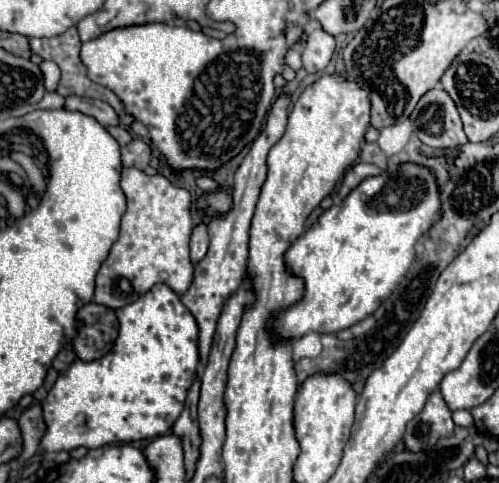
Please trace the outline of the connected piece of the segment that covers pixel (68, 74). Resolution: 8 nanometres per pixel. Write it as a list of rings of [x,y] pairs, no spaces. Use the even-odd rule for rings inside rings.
[[[70,27],[66,33],[58,35],[58,37],[50,37],[50,39],[28,39],[30,43],[30,49],[32,53],[40,55],[42,59],[50,59],[50,61],[56,61],[56,65],[60,65],[60,71],[62,71],[62,79],[60,79],[60,85],[58,85],[58,93],[68,97],[68,95],[80,95],[80,97],[90,97],[90,99],[102,99],[106,103],[110,103],[116,113],[124,113],[124,103],[120,99],[116,99],[116,93],[90,81],[86,71],[84,71],[84,65],[80,61],[80,37],[78,37],[78,31],[76,27]]]

